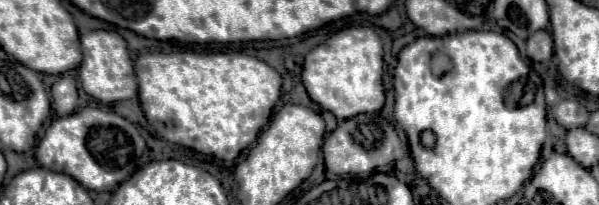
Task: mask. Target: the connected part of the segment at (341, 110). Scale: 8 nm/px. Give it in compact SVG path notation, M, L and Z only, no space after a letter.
M348 27L332 35L326 43L314 47L302 69L302 83L314 103L324 111L336 115L338 121L350 119L360 113L376 113L384 107L384 61L382 43L372 27Z

